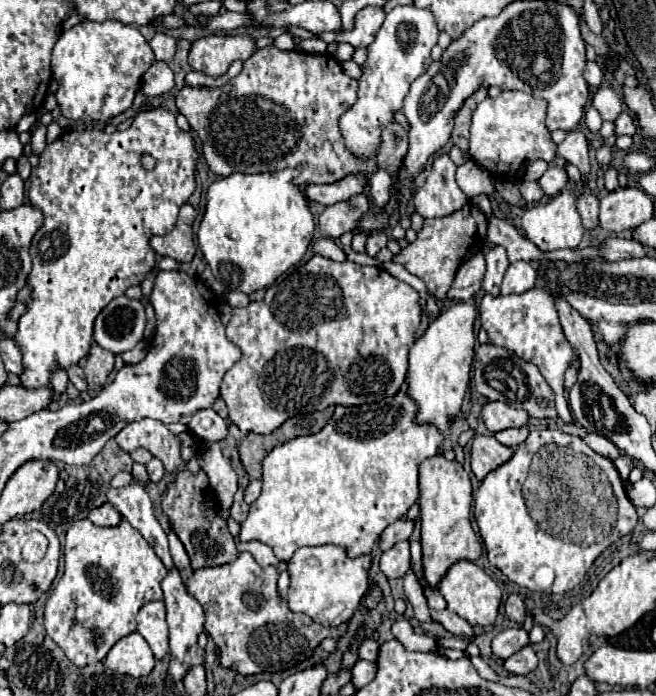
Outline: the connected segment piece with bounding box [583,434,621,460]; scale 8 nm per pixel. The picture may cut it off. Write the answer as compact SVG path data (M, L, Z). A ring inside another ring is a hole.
M585 434L583 436L583 442L589 446L589 448L593 448L597 454L601 454L601 456L605 456L605 458L609 458L609 460L617 460L619 458L619 450L617 450L617 446L613 446L613 442L609 442L607 438L603 438L603 436L599 436L599 434Z

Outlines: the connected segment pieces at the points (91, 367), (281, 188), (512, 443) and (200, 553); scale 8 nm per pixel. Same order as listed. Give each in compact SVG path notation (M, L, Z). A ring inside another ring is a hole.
M97 342L91 344L87 364L83 366L87 382L89 382L89 394L91 396L101 392L103 384L107 382L107 378L113 370L113 362L115 362L115 354L109 354L107 350L101 350L101 346L97 346Z
M297 168L265 174L237 172L209 186L207 210L197 240L215 280L225 290L251 294L259 288L269 288L285 270L305 256L315 222L305 194L293 184L297 174Z
M521 426L521 428L509 428L509 430L501 430L501 432L495 434L495 438L497 438L501 444L509 446L509 448L517 448L527 436L529 436L527 426Z
M189 470L177 472L175 482L171 482L171 486L163 498L163 510L169 516L173 530L181 538L181 542L191 558L193 570L199 570L205 566L229 564L237 558L237 548L235 548L233 536L227 530L227 522L223 518L205 518L199 512L199 502L203 502L203 500L205 502L209 500L209 504L217 504L209 492L209 480L203 470L199 470L199 474L191 474Z

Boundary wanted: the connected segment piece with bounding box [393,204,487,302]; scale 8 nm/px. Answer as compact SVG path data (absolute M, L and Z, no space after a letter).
M465 204L461 210L457 210L457 214L425 220L423 228L417 232L417 240L395 254L393 262L405 266L411 274L419 276L427 284L429 294L435 296L439 302L445 302L449 286L453 284L453 274L457 274L457 266L461 266L465 258L481 252L485 242L487 216L475 204Z

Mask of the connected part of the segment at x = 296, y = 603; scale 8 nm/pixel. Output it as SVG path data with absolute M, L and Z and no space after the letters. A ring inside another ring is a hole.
M333 544L297 550L293 558L287 562L287 572L291 580L287 596L289 608L293 612L303 612L311 616L319 624L329 624L333 628L349 622L357 612L361 598L369 590L371 562L373 562L371 554L363 554L361 558L349 558L345 554L345 548ZM331 608L343 608L343 610L337 616L331 616Z

